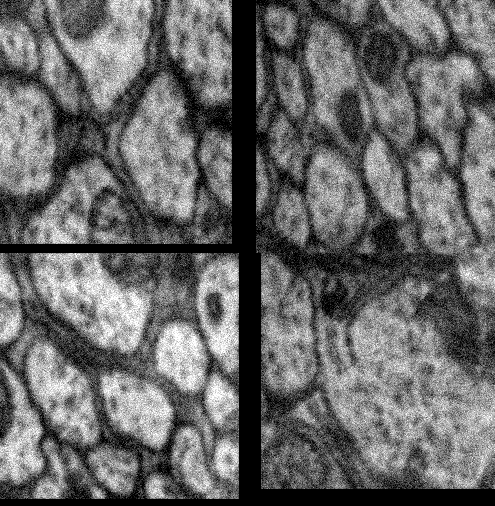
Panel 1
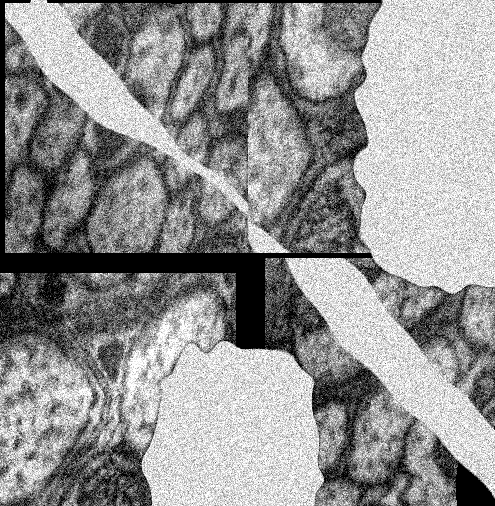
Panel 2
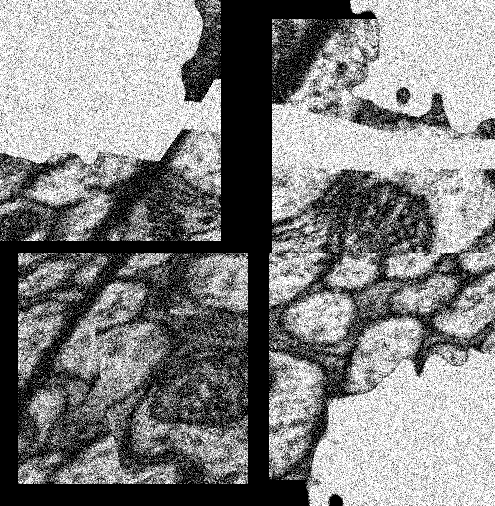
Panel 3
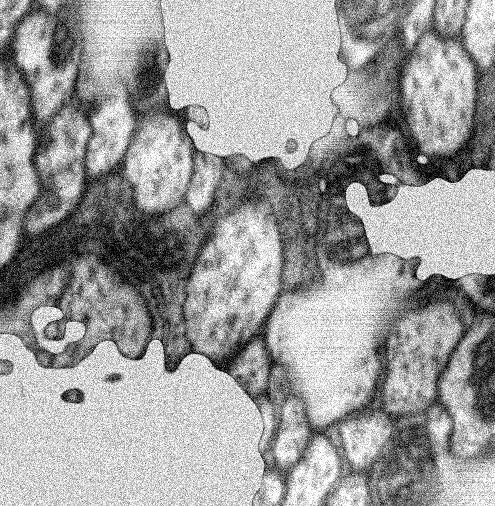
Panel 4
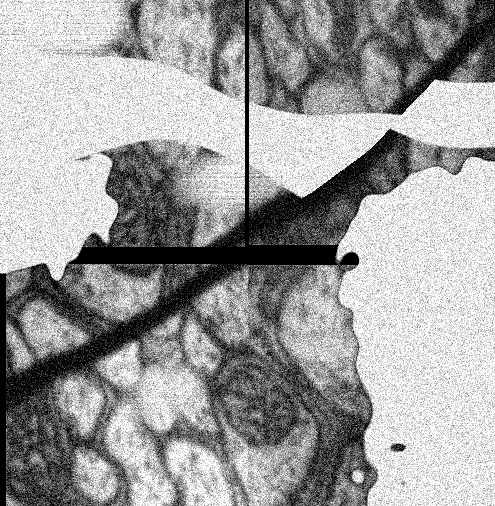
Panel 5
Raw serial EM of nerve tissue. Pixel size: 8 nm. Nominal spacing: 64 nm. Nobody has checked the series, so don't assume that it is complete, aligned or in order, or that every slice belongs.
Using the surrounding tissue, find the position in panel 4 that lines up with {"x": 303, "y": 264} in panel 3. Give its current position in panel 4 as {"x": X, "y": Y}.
{"x": 240, "y": 331}

